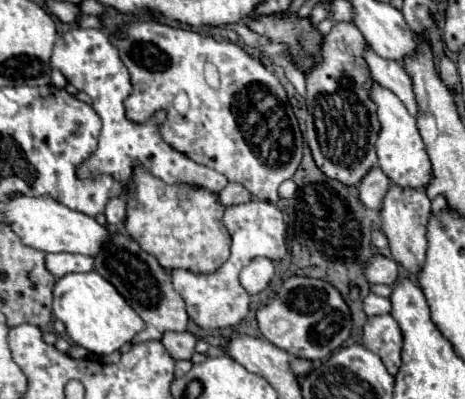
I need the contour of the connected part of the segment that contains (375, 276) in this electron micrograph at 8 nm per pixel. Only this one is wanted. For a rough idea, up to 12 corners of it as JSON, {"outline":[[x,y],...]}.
{"outline":[[372,255],[364,267],[368,283],[394,285],[398,265]]}

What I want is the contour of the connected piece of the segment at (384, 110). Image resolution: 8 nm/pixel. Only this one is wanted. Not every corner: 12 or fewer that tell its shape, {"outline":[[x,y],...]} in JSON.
{"outline":[[376,81],[380,169],[396,185],[430,183],[414,117]]}

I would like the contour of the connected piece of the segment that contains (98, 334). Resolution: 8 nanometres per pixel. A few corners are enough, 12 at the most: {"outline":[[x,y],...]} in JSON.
{"outline":[[96,271],[54,285],[54,317],[80,347],[110,355],[144,321]]}

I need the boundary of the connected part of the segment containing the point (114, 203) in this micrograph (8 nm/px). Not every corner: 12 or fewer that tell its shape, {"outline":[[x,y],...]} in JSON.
{"outline":[[120,197],[106,203],[104,215],[110,225],[126,217],[126,203]]}

